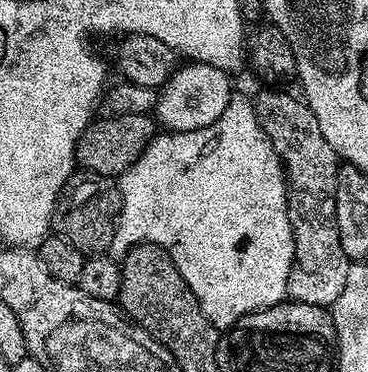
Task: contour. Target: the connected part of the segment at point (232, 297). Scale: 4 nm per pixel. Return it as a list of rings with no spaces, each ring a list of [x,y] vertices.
[[[238,95],[231,96],[228,107],[224,107],[224,115],[220,115],[216,123],[200,131],[184,131],[183,133],[166,131],[155,136],[148,148],[140,155],[140,159],[136,159],[136,163],[132,163],[132,167],[128,167],[128,171],[124,171],[122,176],[117,178],[116,184],[122,196],[122,215],[118,219],[116,235],[112,239],[109,252],[115,258],[121,259],[129,252],[131,245],[143,243],[159,245],[172,259],[172,263],[176,263],[176,271],[180,271],[188,287],[192,287],[192,295],[196,295],[204,315],[218,330],[229,331],[244,314],[254,313],[257,309],[267,309],[287,300],[288,275],[294,258],[294,236],[286,210],[286,171],[282,168],[282,160],[276,155],[272,143],[266,138],[266,132],[260,127],[256,119],[256,111],[249,100],[245,101]]]

